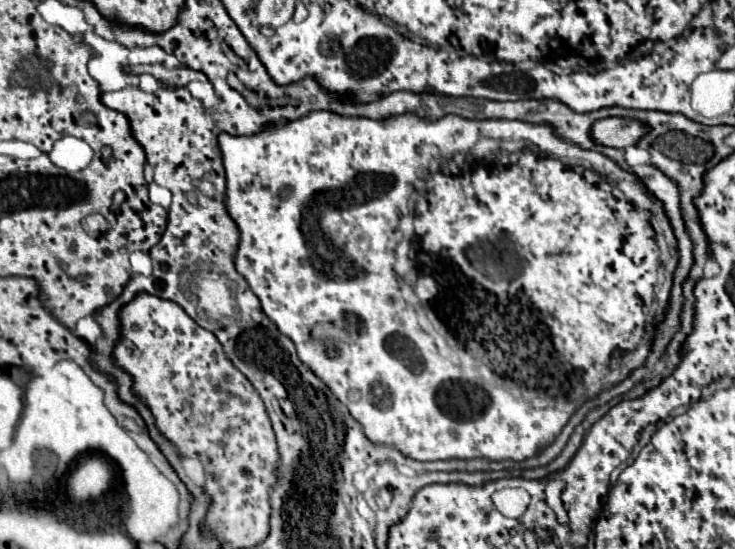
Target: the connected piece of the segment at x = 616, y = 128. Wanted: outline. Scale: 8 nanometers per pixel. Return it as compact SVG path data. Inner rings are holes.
M610 117L610 119L600 119L592 125L590 137L598 145L606 147L630 147L636 145L636 141L646 133L646 125L640 121L632 119L620 119L620 117Z

